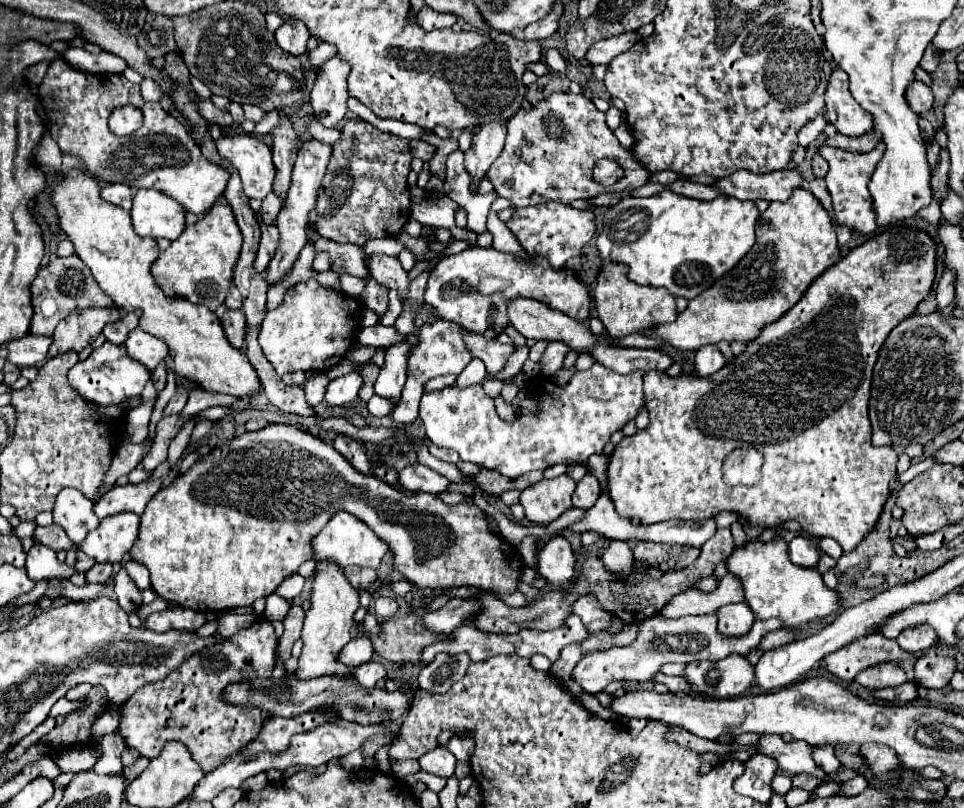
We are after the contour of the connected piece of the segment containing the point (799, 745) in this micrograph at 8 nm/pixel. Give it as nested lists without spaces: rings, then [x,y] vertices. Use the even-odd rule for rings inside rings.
[[[762,736],[758,746],[760,746],[760,752],[766,756],[772,756],[788,776],[804,772],[818,778],[820,782],[828,782],[828,774],[812,758],[814,748],[810,744],[802,740],[784,742],[780,736]]]

